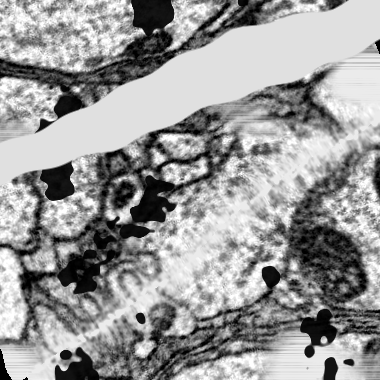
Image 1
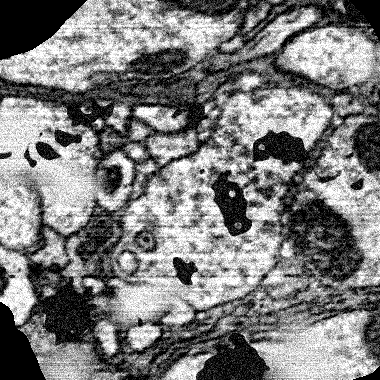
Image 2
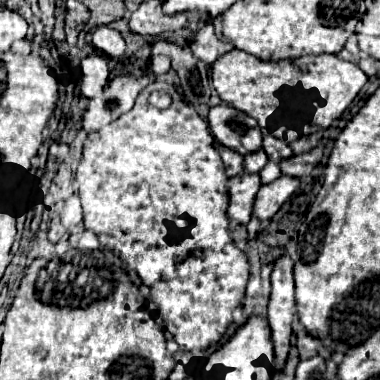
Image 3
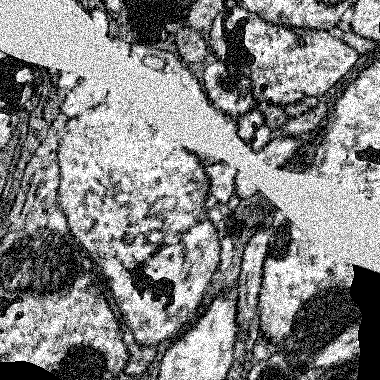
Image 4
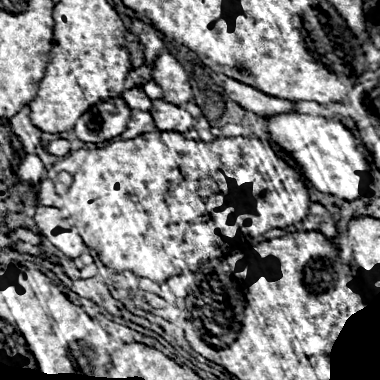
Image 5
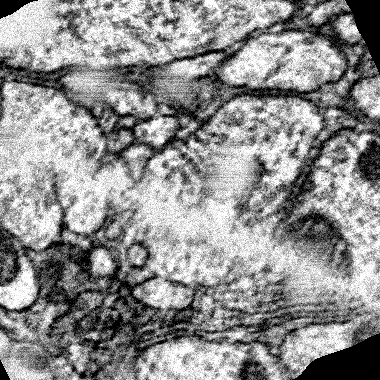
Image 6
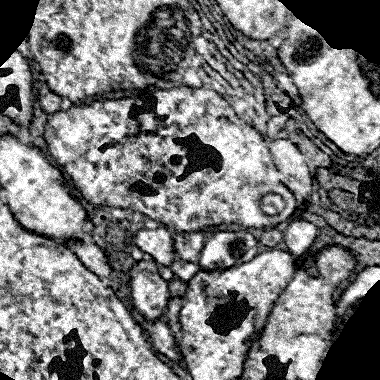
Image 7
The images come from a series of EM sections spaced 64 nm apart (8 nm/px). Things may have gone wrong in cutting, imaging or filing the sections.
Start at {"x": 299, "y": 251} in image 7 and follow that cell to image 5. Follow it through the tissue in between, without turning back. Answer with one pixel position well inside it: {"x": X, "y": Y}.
{"x": 30, "y": 170}

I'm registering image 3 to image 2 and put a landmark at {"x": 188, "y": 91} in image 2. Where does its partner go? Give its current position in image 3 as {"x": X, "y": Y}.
{"x": 276, "y": 239}

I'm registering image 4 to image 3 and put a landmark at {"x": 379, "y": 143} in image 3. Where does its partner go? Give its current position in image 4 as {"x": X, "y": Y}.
{"x": 376, "y": 109}

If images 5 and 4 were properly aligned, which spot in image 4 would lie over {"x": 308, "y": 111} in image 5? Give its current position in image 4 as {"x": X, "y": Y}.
{"x": 247, "y": 322}

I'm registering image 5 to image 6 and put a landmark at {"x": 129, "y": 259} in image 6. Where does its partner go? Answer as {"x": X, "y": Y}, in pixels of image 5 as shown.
{"x": 58, "y": 180}

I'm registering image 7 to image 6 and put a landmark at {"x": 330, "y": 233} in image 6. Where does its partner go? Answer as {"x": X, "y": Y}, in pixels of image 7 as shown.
{"x": 143, "y": 42}

